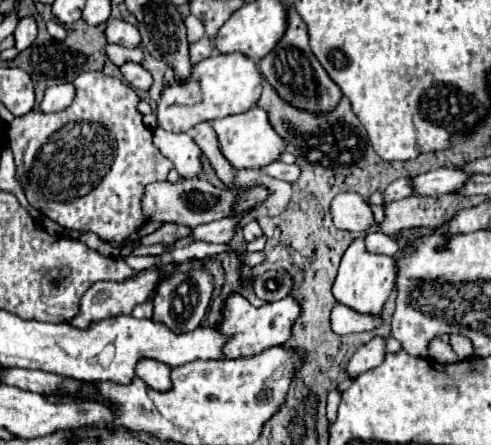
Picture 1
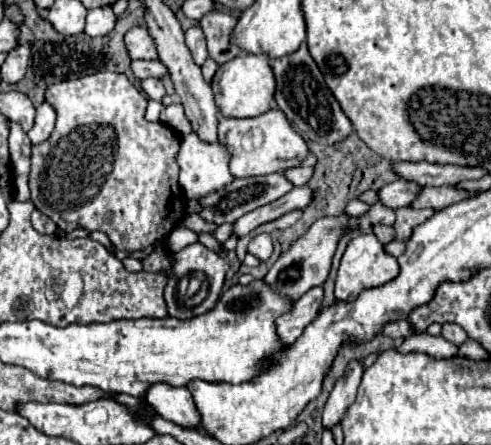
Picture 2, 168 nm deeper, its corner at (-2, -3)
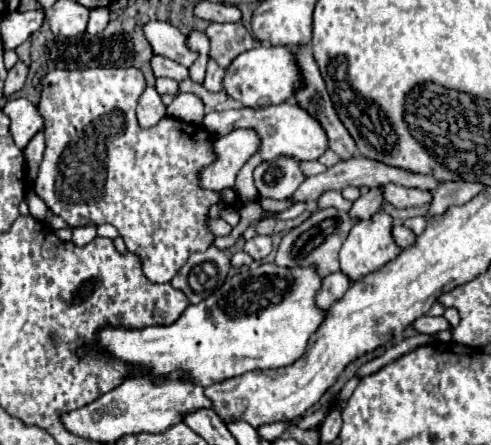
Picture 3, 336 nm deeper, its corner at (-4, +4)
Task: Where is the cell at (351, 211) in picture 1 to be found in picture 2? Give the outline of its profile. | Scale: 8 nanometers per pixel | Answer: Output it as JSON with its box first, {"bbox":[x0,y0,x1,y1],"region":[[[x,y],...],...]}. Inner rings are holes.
{"bbox":[372,225,394,243],"region":[[[374,225],[372,233],[378,237],[380,243],[388,243],[388,241],[394,239],[394,229],[388,227],[388,225]]]}

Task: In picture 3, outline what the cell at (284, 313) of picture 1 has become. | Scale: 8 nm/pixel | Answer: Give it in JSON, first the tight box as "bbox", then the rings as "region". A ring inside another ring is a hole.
{"bbox":[316,272,352,308],"region":[[[334,272],[324,278],[322,290],[316,294],[316,304],[320,308],[330,308],[336,300],[340,300],[346,290],[352,286],[352,280],[344,272]]]}

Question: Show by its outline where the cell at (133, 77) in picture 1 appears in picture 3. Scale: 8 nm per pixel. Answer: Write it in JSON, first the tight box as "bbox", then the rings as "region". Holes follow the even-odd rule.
{"bbox":[156,78,178,96],"region":[[[158,78],[156,80],[156,90],[158,90],[158,94],[172,94],[172,96],[176,96],[178,94],[178,82],[174,82],[170,78]]]}

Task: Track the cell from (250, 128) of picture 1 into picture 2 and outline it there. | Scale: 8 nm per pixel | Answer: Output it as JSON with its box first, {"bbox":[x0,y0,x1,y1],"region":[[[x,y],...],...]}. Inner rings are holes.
{"bbox":[218,109,308,177],"region":[[[270,109],[252,119],[220,119],[218,139],[230,151],[230,173],[234,177],[254,177],[282,173],[298,167],[308,155],[308,145],[280,109]]]}

